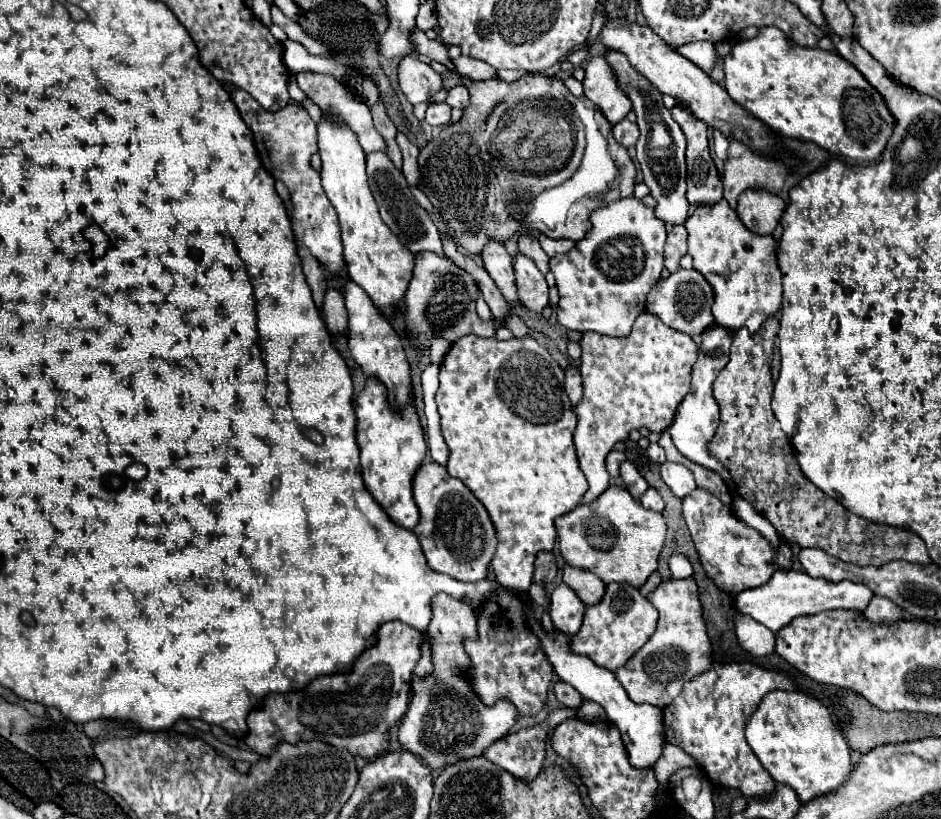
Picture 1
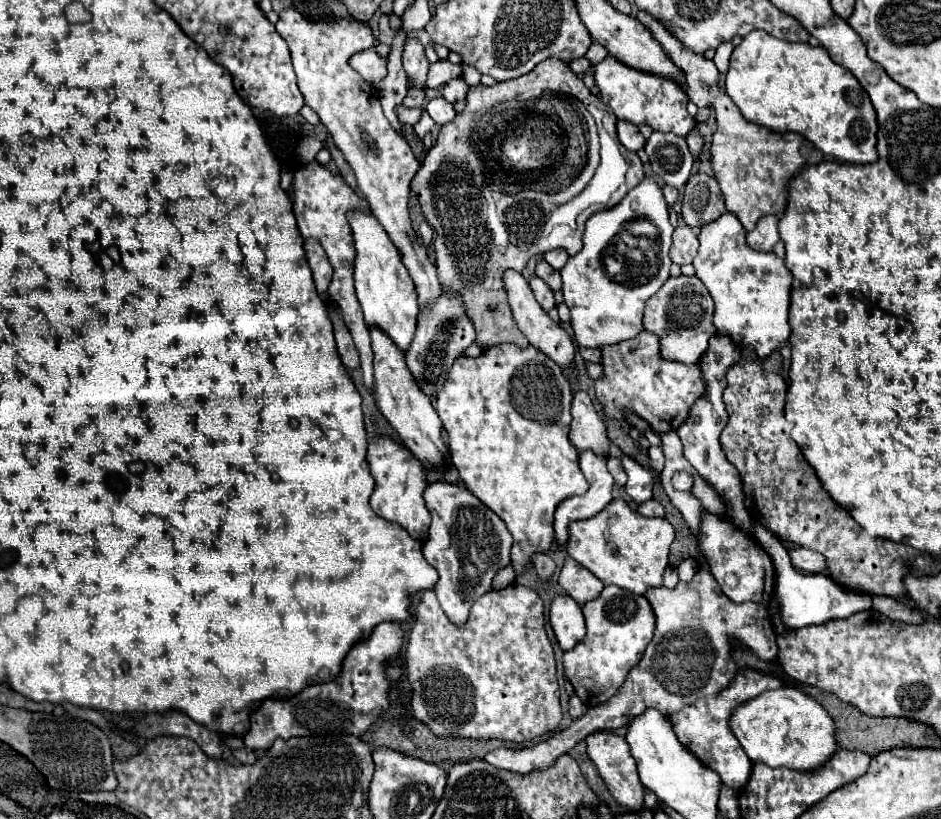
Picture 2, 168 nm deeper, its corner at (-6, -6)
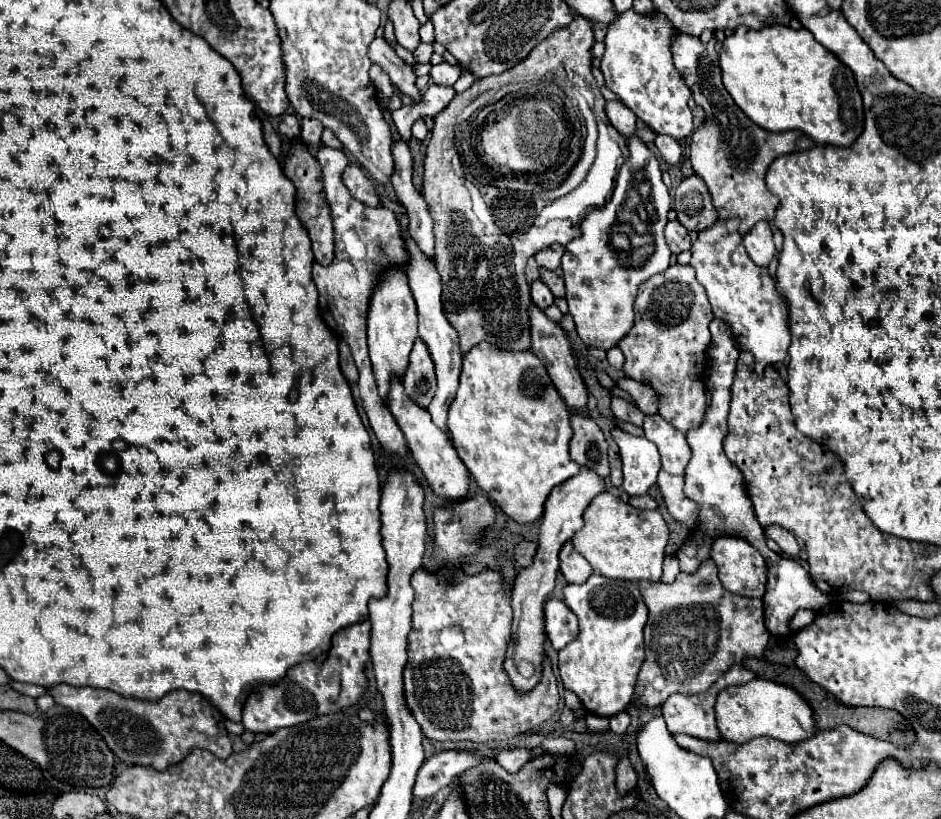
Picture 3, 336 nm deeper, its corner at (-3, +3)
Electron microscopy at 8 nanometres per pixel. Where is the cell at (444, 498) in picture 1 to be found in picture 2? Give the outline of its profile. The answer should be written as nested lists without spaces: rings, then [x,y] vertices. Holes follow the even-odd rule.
[[[436,481],[424,491],[426,507],[432,513],[432,525],[428,539],[422,547],[424,559],[438,571],[438,583],[434,585],[440,607],[452,623],[466,623],[474,601],[488,593],[492,577],[510,565],[512,535],[478,497],[458,485]]]

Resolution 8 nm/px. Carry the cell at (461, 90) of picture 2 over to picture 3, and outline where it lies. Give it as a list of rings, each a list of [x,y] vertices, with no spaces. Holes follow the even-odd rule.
[[[441,62],[441,64],[437,64],[437,66],[431,68],[431,74],[429,74],[429,76],[431,76],[433,82],[439,84],[439,86],[453,86],[453,84],[459,80],[461,70],[459,70],[457,66],[451,66],[451,64],[447,64],[447,62]]]

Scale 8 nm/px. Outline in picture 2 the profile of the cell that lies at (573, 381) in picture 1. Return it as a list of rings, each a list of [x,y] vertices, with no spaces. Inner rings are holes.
[[[578,391],[572,399],[572,425],[570,443],[578,451],[594,451],[596,455],[610,455],[610,439],[606,437],[606,425],[596,413],[588,393]]]

